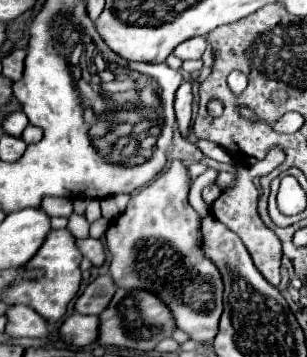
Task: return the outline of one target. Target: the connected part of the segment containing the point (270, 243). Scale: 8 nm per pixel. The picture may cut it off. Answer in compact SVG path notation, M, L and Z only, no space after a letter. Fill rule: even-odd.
M272 147L268 153L266 153L266 159L251 166L238 166L238 181L232 189L224 191L212 205L212 215L224 223L228 229L232 229L240 239L242 243L246 245L256 269L264 275L264 279L272 285L278 285L280 283L280 259L282 259L282 243L280 239L276 237L276 233L272 229L268 229L260 215L258 215L258 189L256 185L252 183L254 177L262 177L262 175L268 175L272 173L282 161L284 161L284 151L282 147Z

